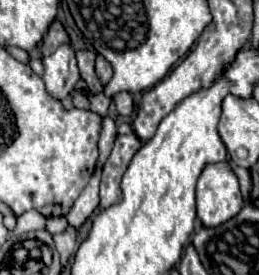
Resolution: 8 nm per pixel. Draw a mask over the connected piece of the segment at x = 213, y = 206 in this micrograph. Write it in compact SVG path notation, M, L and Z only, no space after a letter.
M231 164L205 166L197 182L197 218L203 226L219 226L241 210L241 192Z

